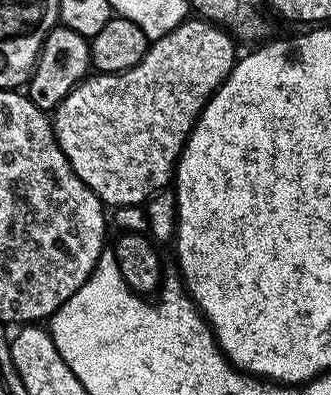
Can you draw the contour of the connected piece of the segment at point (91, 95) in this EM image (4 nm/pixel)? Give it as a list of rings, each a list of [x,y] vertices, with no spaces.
[[[189,17],[183,23],[179,23],[173,31],[155,40],[149,46],[146,57],[142,57],[142,61],[138,65],[134,65],[130,69],[120,72],[118,75],[105,75],[103,73],[89,74],[88,78],[83,79],[57,105],[54,112],[54,126],[56,128],[58,145],[62,149],[62,153],[66,153],[66,157],[70,161],[74,173],[78,173],[78,177],[82,177],[84,184],[98,196],[101,203],[112,209],[144,205],[153,195],[165,190],[173,182],[176,173],[176,162],[180,160],[184,142],[188,140],[188,135],[191,133],[193,125],[196,124],[197,117],[200,116],[202,109],[208,104],[208,98],[217,91],[220,84],[223,83],[224,78],[232,72],[232,66],[238,58],[236,46],[238,46],[237,40],[229,32],[225,31],[223,27],[210,23],[207,19]]]

